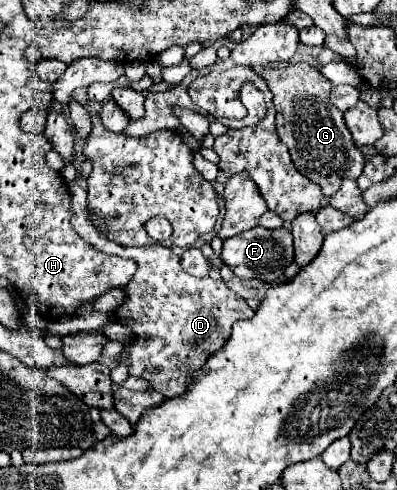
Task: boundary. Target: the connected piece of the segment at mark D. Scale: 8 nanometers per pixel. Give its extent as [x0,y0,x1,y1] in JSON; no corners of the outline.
[69,181,255,397]

